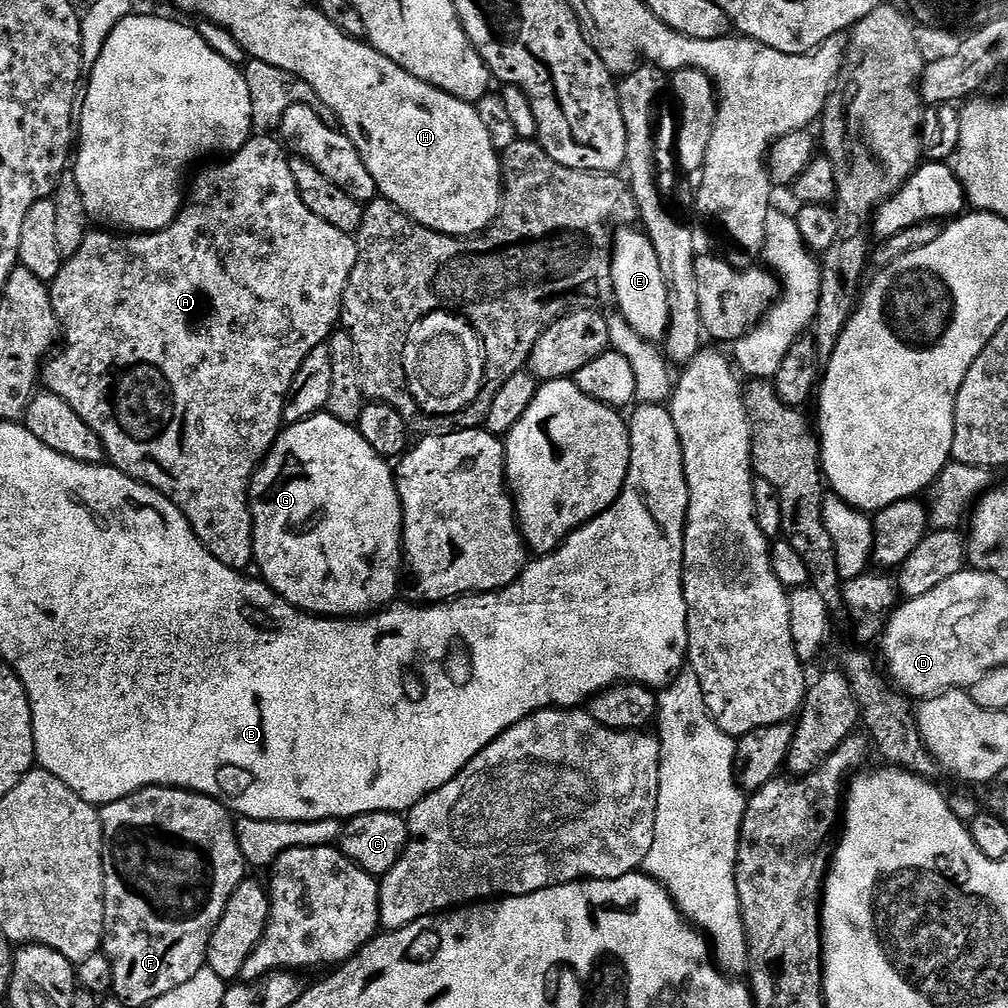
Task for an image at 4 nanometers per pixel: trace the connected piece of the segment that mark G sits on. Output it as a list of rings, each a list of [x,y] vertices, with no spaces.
[[[317,414],[297,424],[287,425],[272,444],[264,463],[252,475],[248,502],[252,510],[252,555],[255,567],[260,567],[259,579],[274,589],[288,604],[294,605],[302,612],[311,612],[313,616],[359,618],[387,608],[397,599],[396,587],[399,586],[400,580],[402,584],[404,512],[400,508],[394,468],[374,450],[374,446],[370,446],[370,442],[366,442],[366,438],[362,438],[360,431],[353,425],[338,422],[338,418],[327,414]]]

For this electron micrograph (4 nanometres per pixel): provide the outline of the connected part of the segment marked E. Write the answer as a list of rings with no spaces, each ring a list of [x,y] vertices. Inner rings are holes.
[[[620,226],[615,229],[614,239],[612,241],[612,295],[614,297],[614,304],[619,315],[626,318],[626,322],[630,322],[630,326],[634,326],[634,330],[638,330],[638,334],[642,334],[646,339],[653,342],[660,342],[665,339],[668,330],[668,319],[670,318],[669,307],[667,306],[667,294],[665,280],[662,279],[661,267],[658,264],[658,254],[655,253],[654,246],[651,244],[651,239],[647,233],[636,226]]]

